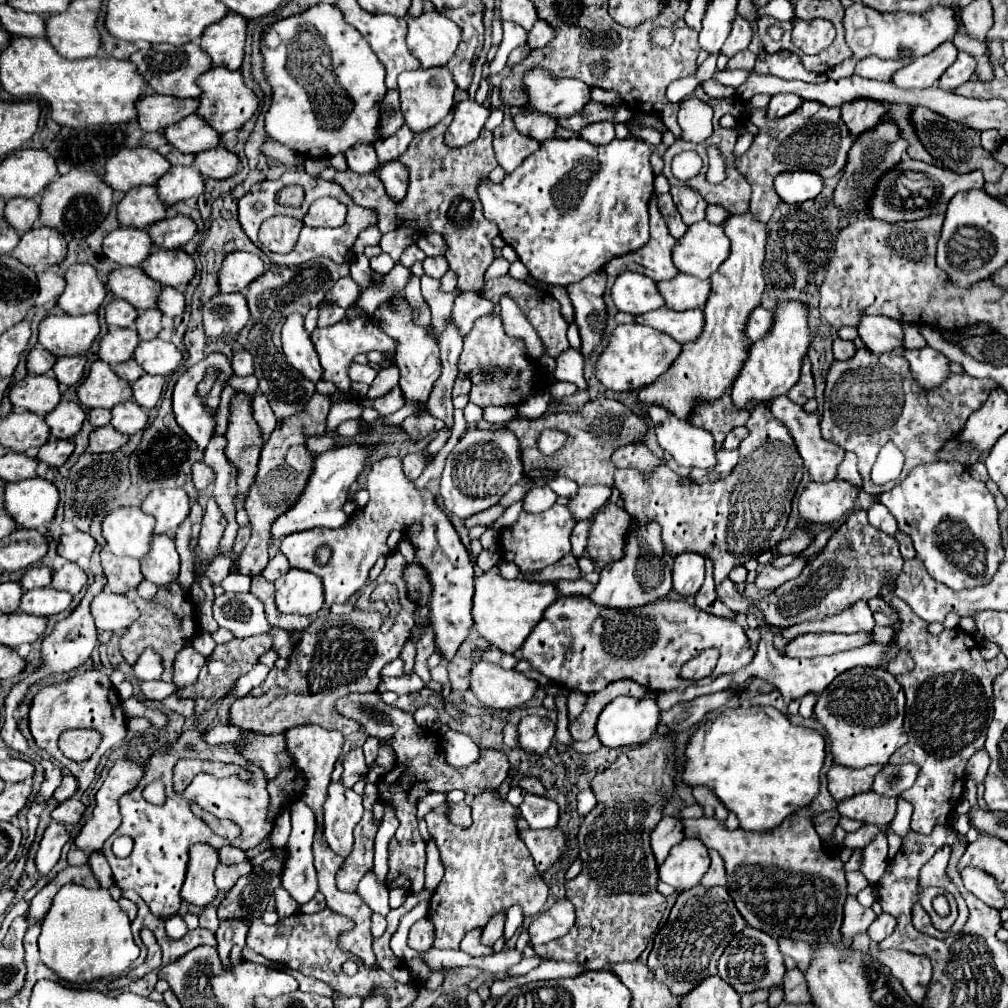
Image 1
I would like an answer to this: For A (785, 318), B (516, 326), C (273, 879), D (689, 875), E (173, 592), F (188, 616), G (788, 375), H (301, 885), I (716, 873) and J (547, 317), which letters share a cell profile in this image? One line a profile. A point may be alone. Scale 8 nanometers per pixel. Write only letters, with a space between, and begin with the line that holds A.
A G
B
C
D
E F
H
I
J

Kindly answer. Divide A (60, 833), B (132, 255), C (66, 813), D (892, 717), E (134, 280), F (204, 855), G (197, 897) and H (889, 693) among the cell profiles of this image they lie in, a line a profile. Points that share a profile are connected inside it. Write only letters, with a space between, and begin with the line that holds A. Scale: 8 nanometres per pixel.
A
B
C
D H
E
F G

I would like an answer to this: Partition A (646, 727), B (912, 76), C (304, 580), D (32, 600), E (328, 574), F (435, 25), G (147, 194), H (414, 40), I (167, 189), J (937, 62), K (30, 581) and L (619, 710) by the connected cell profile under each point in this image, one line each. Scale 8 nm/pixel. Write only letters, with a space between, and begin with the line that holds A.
A L
B J
C
D
E
F H
G
I
K

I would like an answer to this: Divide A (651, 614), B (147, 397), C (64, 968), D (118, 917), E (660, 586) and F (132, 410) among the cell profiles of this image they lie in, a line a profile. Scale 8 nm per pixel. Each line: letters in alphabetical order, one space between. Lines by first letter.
A
B
C D
E
F

